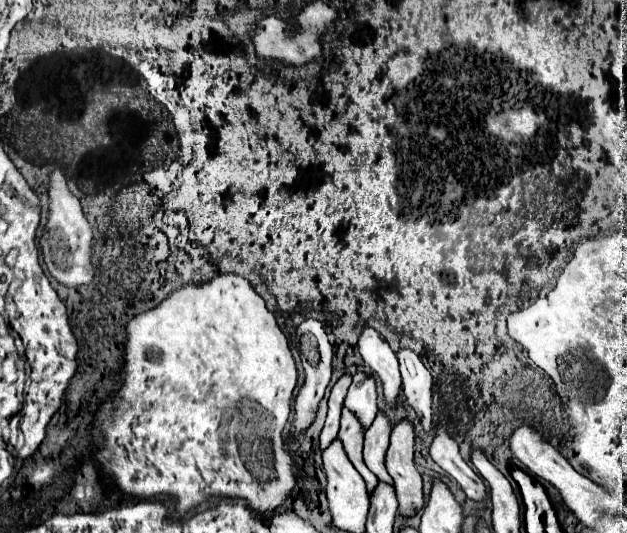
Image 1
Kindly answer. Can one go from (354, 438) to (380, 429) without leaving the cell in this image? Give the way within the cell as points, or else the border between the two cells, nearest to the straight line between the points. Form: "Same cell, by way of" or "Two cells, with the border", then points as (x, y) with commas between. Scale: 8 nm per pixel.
Two cells, with the border (365, 431), (363, 457), (365, 463), (368, 465), (368, 468), (378, 477), (379, 482)

